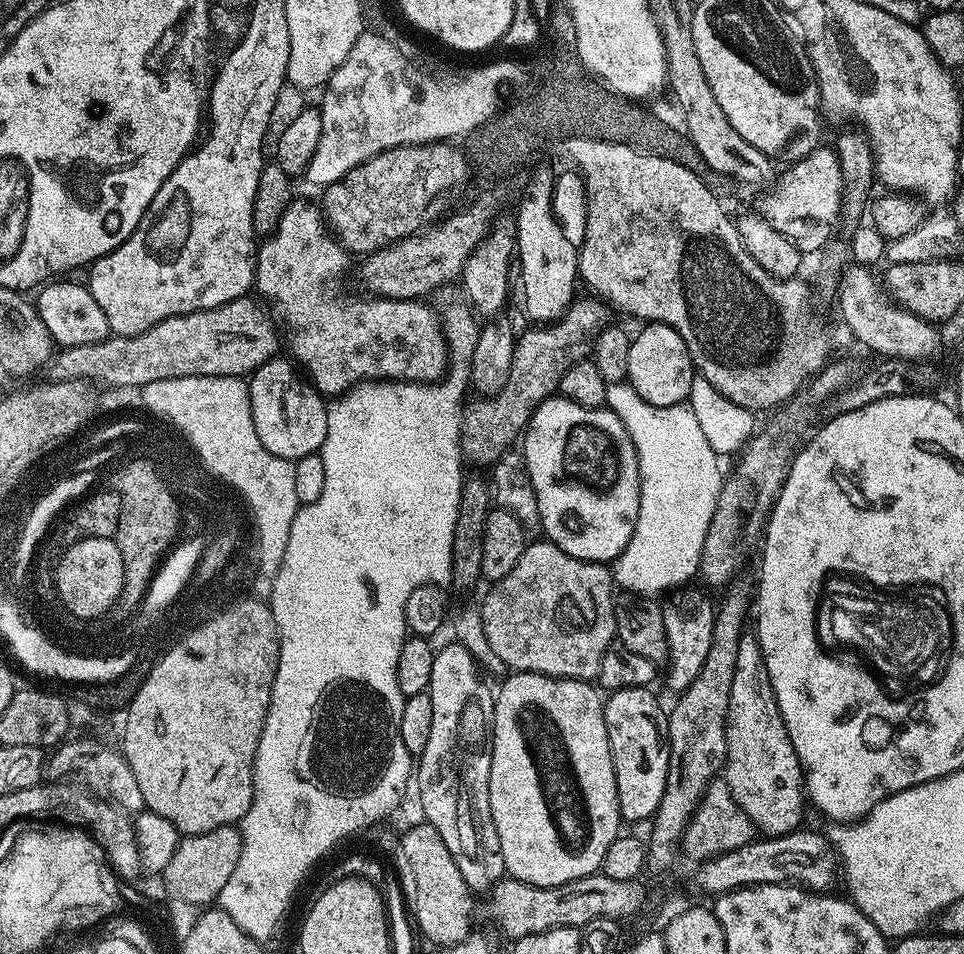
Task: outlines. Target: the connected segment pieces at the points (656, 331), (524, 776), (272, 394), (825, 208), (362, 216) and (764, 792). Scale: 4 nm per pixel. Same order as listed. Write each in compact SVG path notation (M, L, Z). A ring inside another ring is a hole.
M655 322L641 327L637 336L631 337L630 358L628 359L627 383L638 390L640 397L654 406L674 406L685 403L692 389L694 365L686 342L673 328Z
M513 671L509 676L512 677L501 686L500 692L498 688L494 696L490 766L490 814L498 830L498 842L502 842L504 871L512 879L534 886L562 886L571 880L599 873L602 858L606 858L606 850L610 850L610 842L614 842L614 838L622 832L618 786L610 754L610 738L606 734L604 721L604 700L599 696L601 693L586 680L549 678L537 672ZM532 700L548 704L566 734L560 736L560 760L554 760L558 764L554 764L554 768L546 768L546 784L536 778L522 736L520 732L514 732L516 728L512 724L512 716L518 706Z
M280 359L266 361L247 381L250 410L254 418L254 430L258 430L262 446L266 446L266 450L278 458L297 462L319 453L324 447L329 405L325 397L297 371L291 359Z
M818 146L806 158L795 161L785 172L779 173L775 181L776 196L768 200L768 205L762 208L763 215L767 216L768 221L786 238L798 246L801 253L819 252L833 239L832 235L836 232L836 227L840 224L840 207L846 204L846 189L844 187L844 175L840 169L840 159L836 157L835 151L831 147Z
M433 142L431 144L399 144L396 148L386 150L350 170L333 184L323 189L322 210L329 227L337 240L348 249L349 253L364 252L371 254L384 248L387 244L395 244L408 236L414 236L421 231L424 215L428 207L439 198L443 192L451 190L455 184L460 184L470 176L470 164L465 153L456 149L452 142Z
M756 666L756 680L748 684L750 680L744 680L742 672L738 672L738 680L734 680L731 690L726 726L728 758L722 779L730 786L738 806L746 810L765 837L785 836L801 827L800 814L806 800L804 772L782 722L770 674Z

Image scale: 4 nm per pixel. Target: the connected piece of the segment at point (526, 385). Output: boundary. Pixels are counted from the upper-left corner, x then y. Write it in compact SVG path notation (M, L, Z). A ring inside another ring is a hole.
M573 299L568 311L551 326L536 326L524 332L516 345L504 389L493 398L484 398L478 404L469 403L465 407L460 446L469 461L472 459L476 464L491 466L501 454L509 451L515 445L512 443L515 440L517 443L518 437L527 429L536 405L559 389L562 374L566 374L574 362L591 353L593 339L606 324L606 308L599 299L580 299Z

